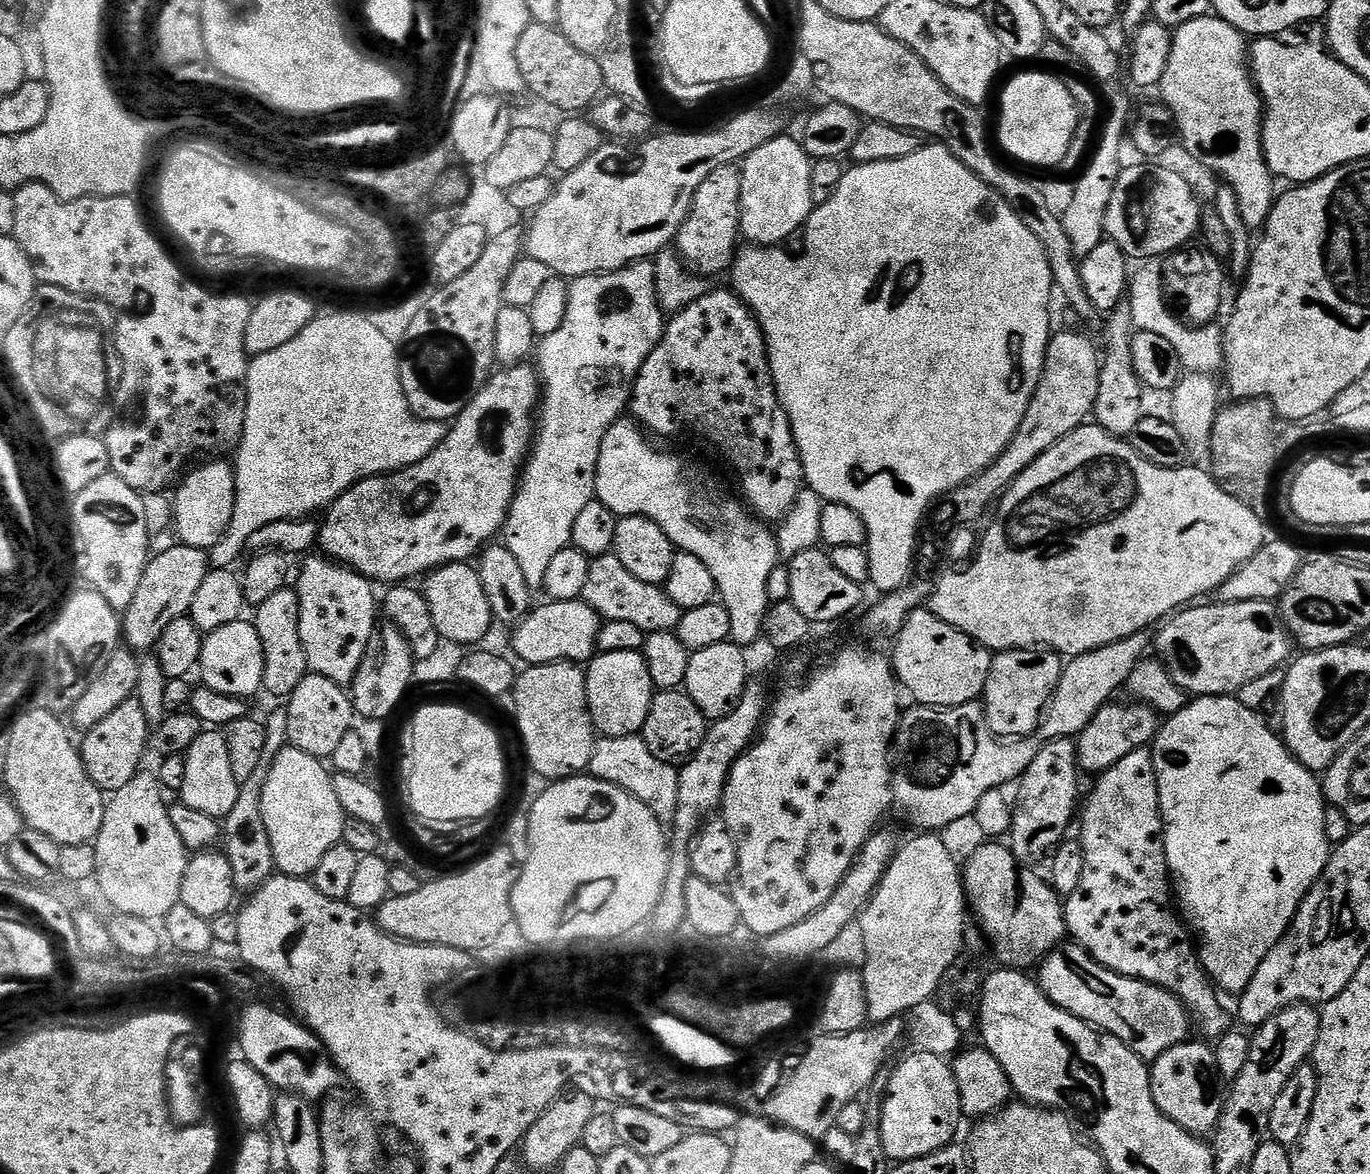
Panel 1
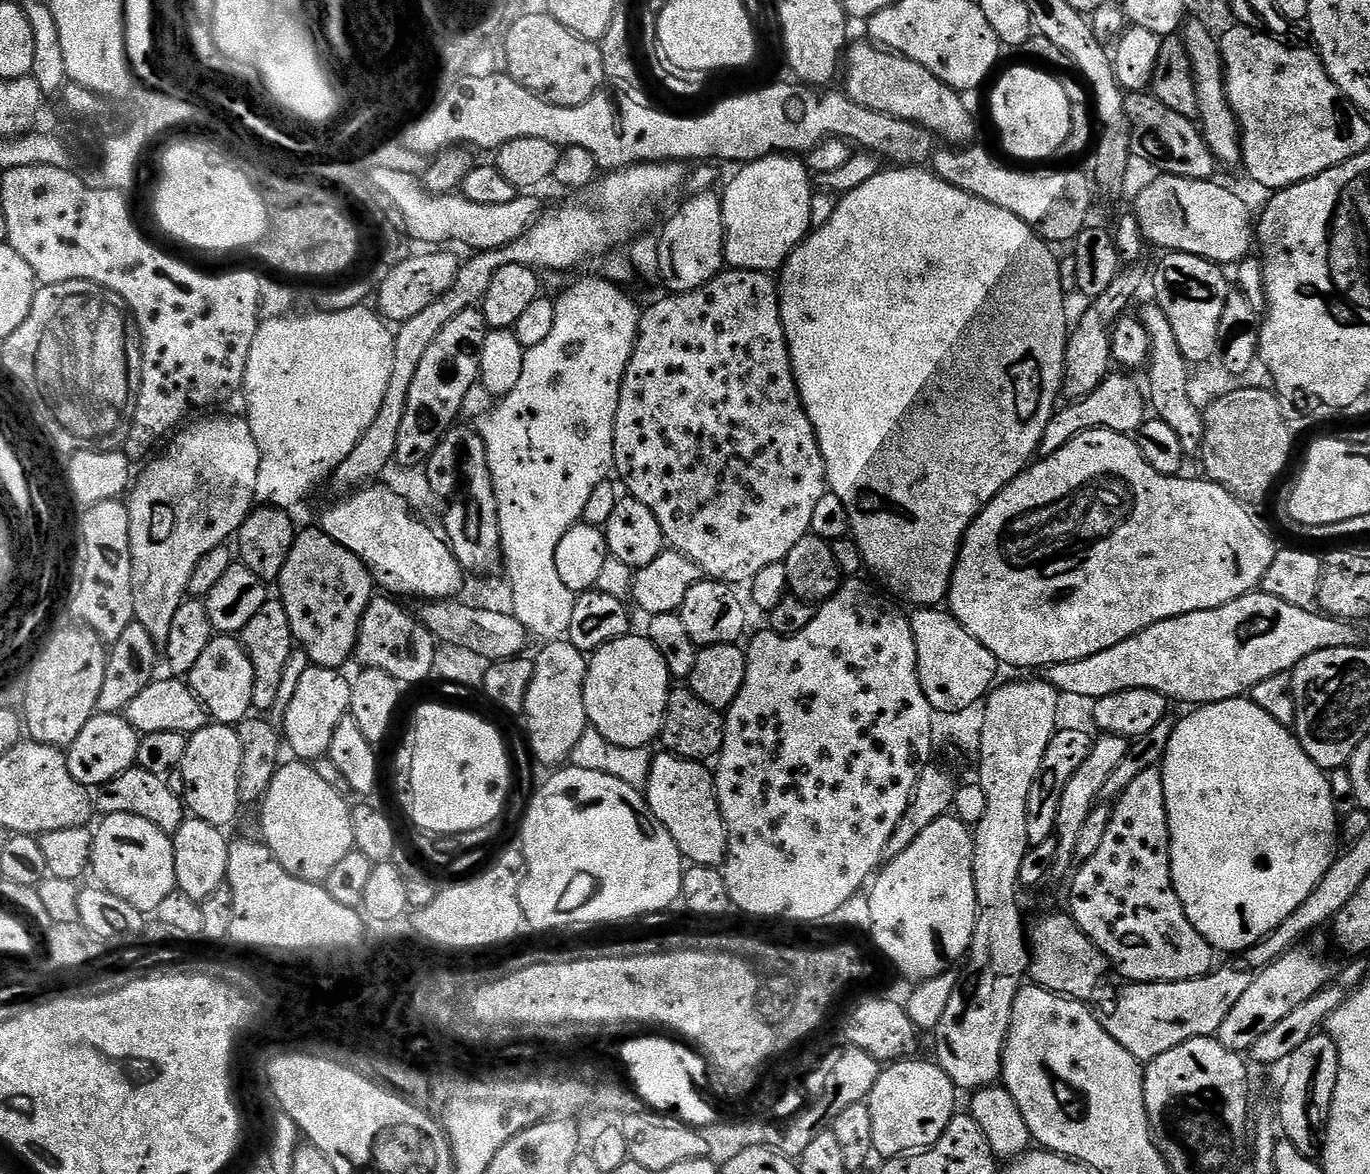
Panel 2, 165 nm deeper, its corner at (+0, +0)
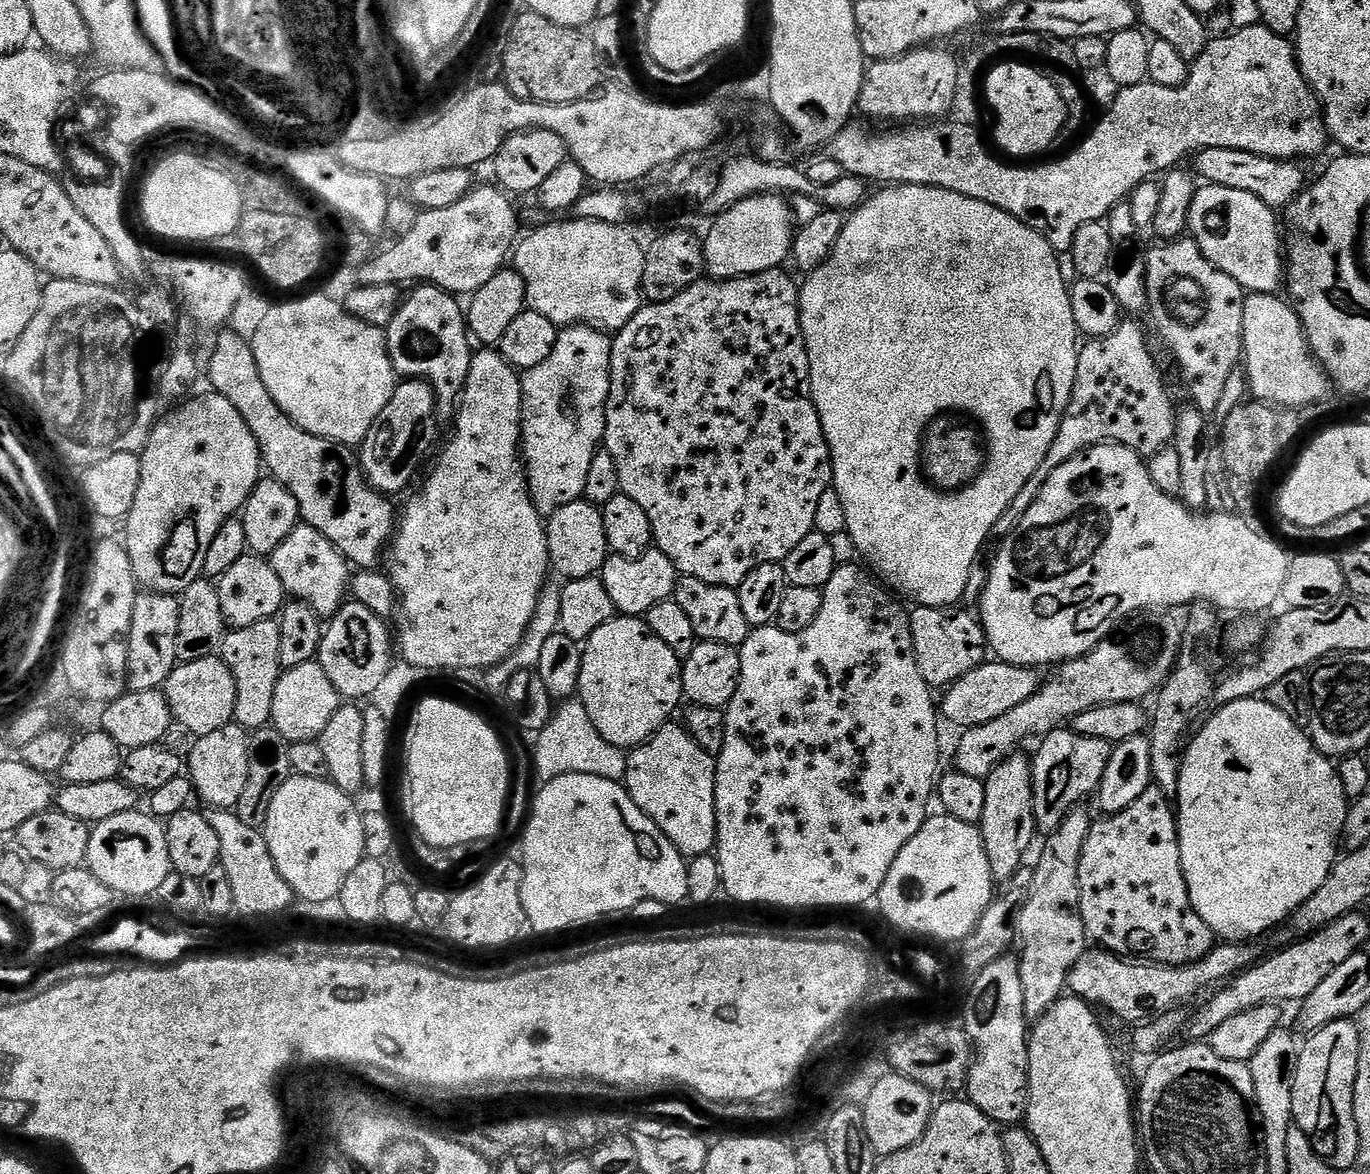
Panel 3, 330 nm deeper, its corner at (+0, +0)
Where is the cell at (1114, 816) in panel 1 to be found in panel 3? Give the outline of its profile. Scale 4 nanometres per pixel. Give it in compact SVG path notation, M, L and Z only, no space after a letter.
M1155 786L1148 788L1138 802L1126 806L1126 810L1113 816L1104 816L1093 823L1080 855L1078 898L1084 931L1099 947L1115 952L1121 958L1182 966L1198 962L1214 947L1210 926L1198 918L1190 902L1180 861L1173 801Z

